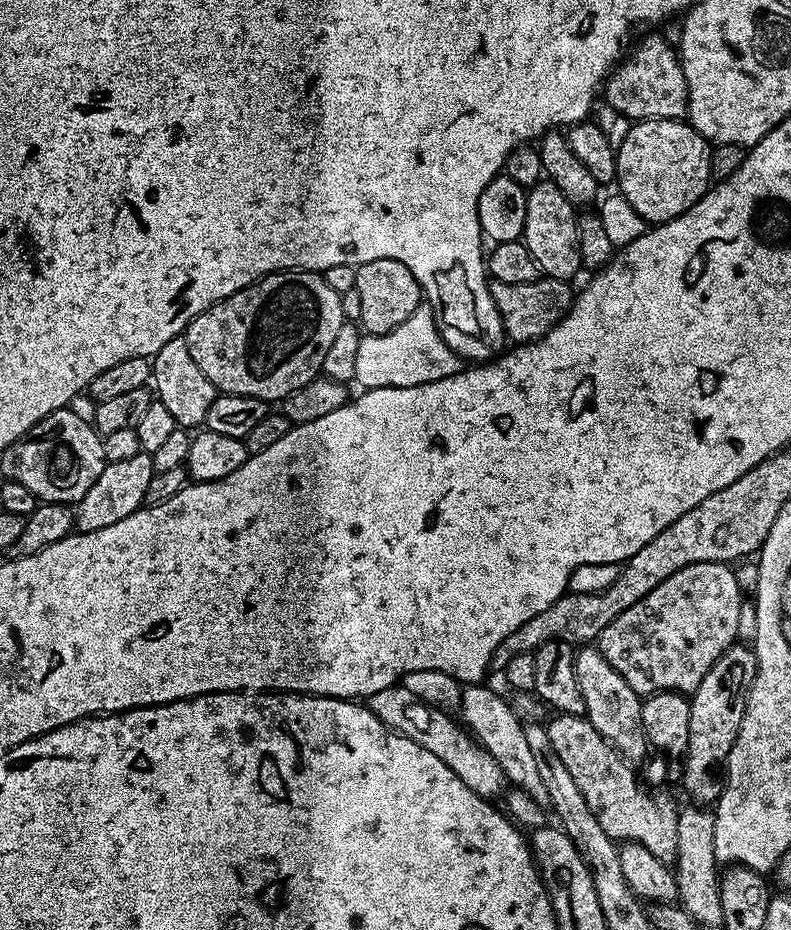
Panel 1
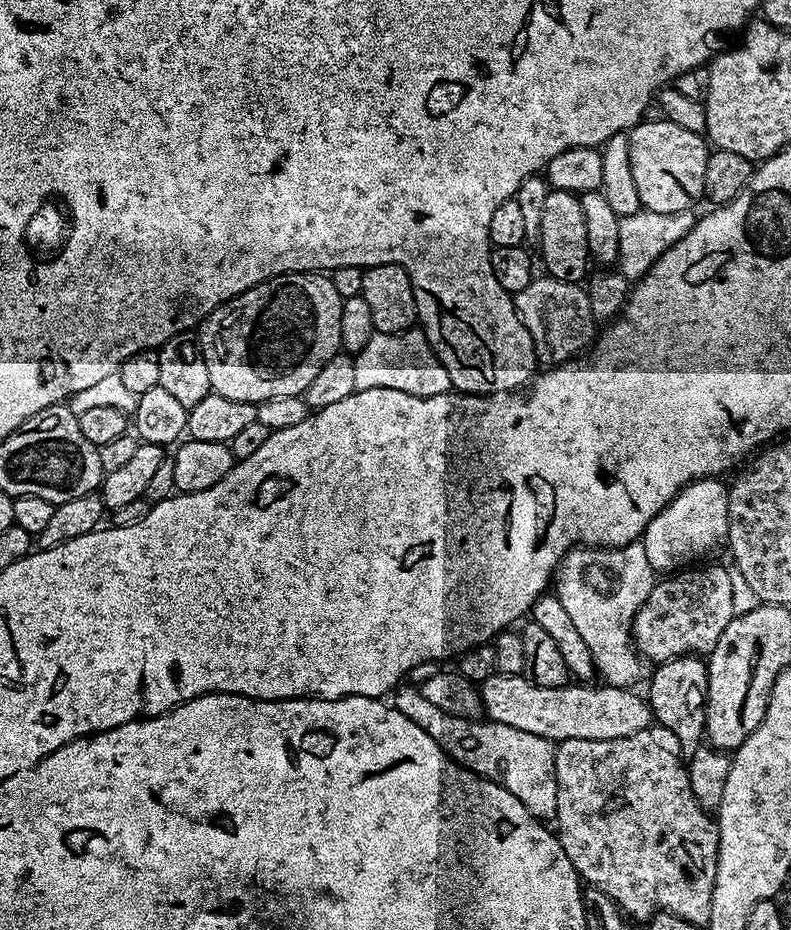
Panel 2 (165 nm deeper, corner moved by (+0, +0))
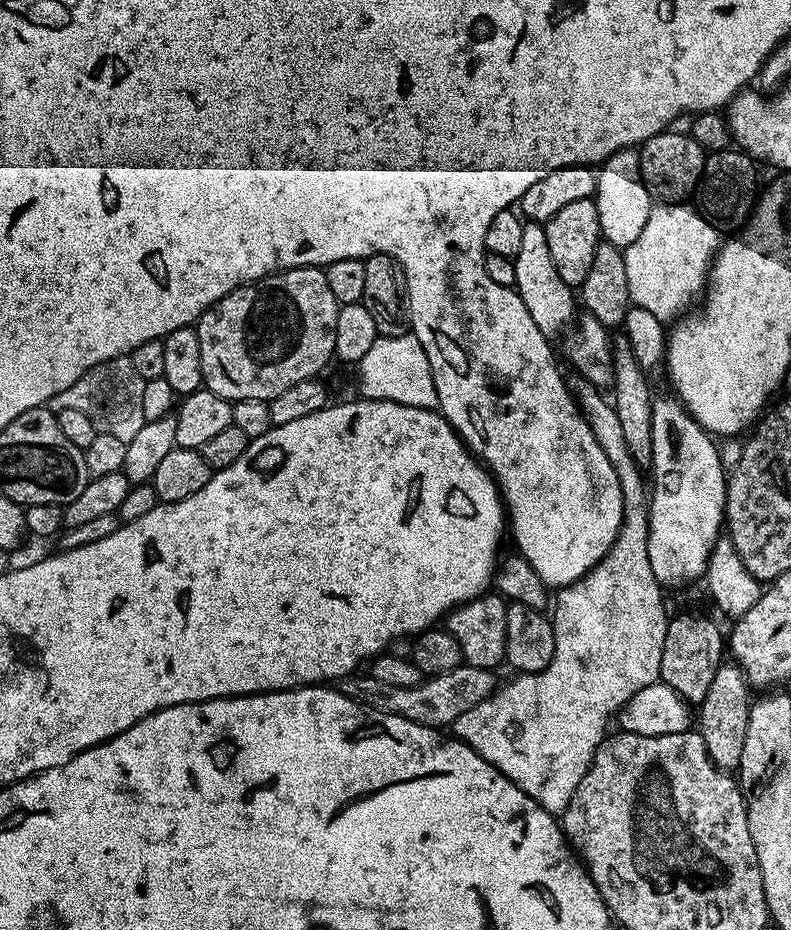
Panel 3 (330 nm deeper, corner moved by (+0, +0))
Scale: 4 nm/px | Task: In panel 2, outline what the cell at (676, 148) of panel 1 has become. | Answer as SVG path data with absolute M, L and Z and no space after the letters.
M645 118L633 126L627 135L630 169L634 174L641 209L654 214L678 214L689 211L695 200L704 200L706 162L710 148L701 133L674 126L674 122L663 118Z

